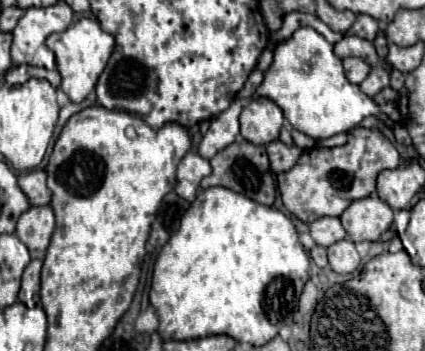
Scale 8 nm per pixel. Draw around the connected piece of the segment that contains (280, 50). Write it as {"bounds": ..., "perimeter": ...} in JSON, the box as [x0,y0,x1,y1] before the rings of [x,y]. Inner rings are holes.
{"bounds":[258,27,402,141],"perimeter":[[[300,27],[290,39],[280,41],[274,47],[272,65],[264,71],[264,79],[258,87],[258,95],[272,99],[292,123],[294,129],[306,133],[308,137],[320,141],[338,133],[346,133],[368,115],[381,113],[399,122],[402,117],[396,104],[389,102],[376,105],[368,95],[352,85],[342,69],[342,61],[334,55],[332,43],[324,39],[314,27]]]}

